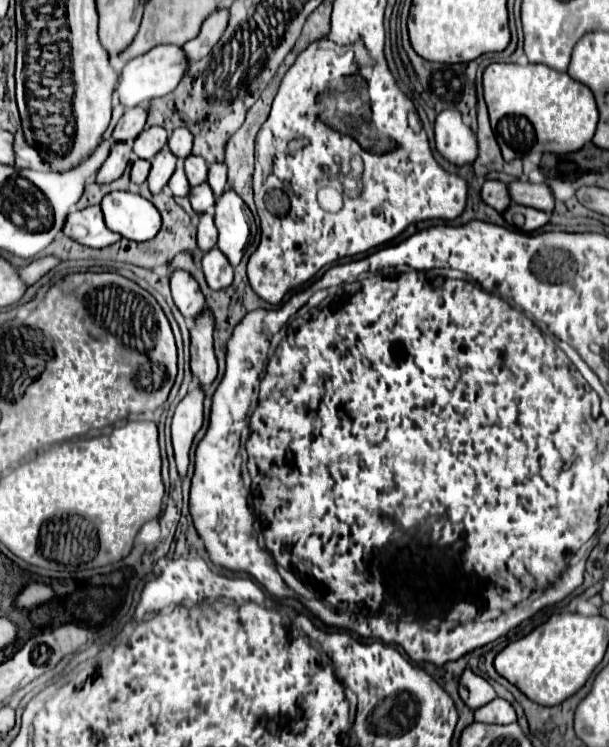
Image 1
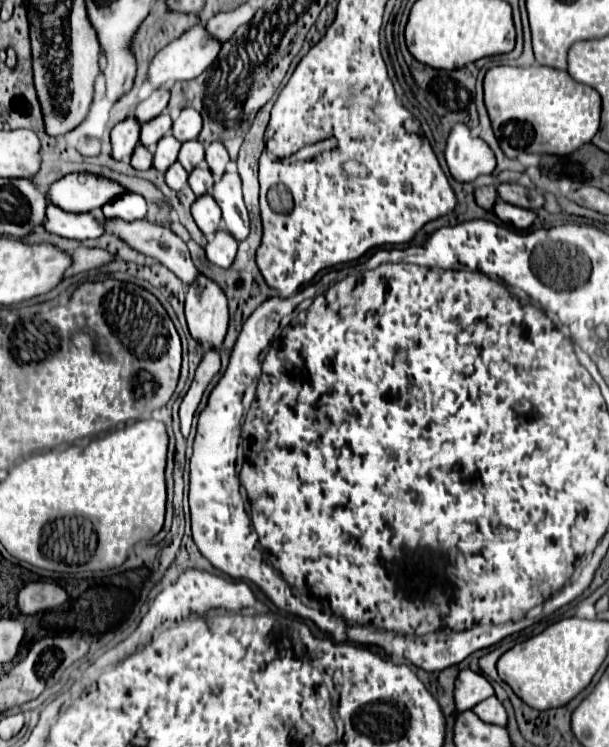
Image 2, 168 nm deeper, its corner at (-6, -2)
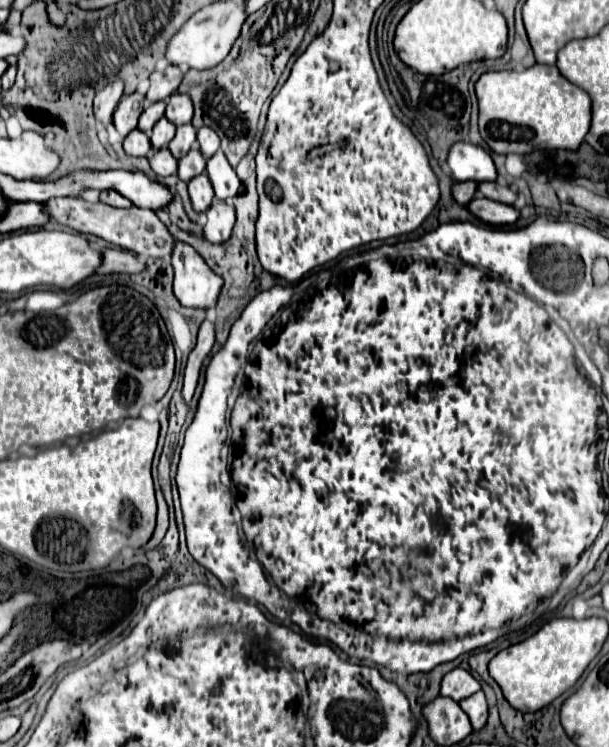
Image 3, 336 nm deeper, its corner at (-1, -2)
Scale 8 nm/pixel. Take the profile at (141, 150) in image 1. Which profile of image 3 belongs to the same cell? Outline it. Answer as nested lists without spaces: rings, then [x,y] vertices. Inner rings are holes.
[[[161,100],[161,102],[157,102],[157,104],[149,104],[149,106],[143,110],[141,118],[139,118],[139,128],[149,134],[151,128],[153,128],[153,124],[155,124],[161,116],[165,116],[165,102]]]

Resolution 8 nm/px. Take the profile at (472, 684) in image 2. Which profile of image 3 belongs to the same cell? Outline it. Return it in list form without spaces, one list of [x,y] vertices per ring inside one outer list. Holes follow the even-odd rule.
[[[453,668],[443,676],[443,682],[441,682],[441,696],[449,696],[455,702],[475,694],[477,690],[481,690],[479,682],[463,668]]]

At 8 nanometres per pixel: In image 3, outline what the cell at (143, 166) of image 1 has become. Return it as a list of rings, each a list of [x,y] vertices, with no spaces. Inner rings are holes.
[[[135,128],[133,132],[129,132],[129,136],[125,136],[123,148],[129,156],[147,156],[147,152],[151,150],[149,136],[145,132],[141,132],[139,128]]]

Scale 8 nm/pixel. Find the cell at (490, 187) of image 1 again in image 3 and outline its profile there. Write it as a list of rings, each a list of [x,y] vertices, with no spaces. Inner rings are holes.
[[[471,180],[469,182],[453,182],[453,186],[451,186],[451,194],[453,194],[455,202],[461,206],[467,206],[469,200],[475,196],[475,192],[477,192],[477,182],[471,182]]]

